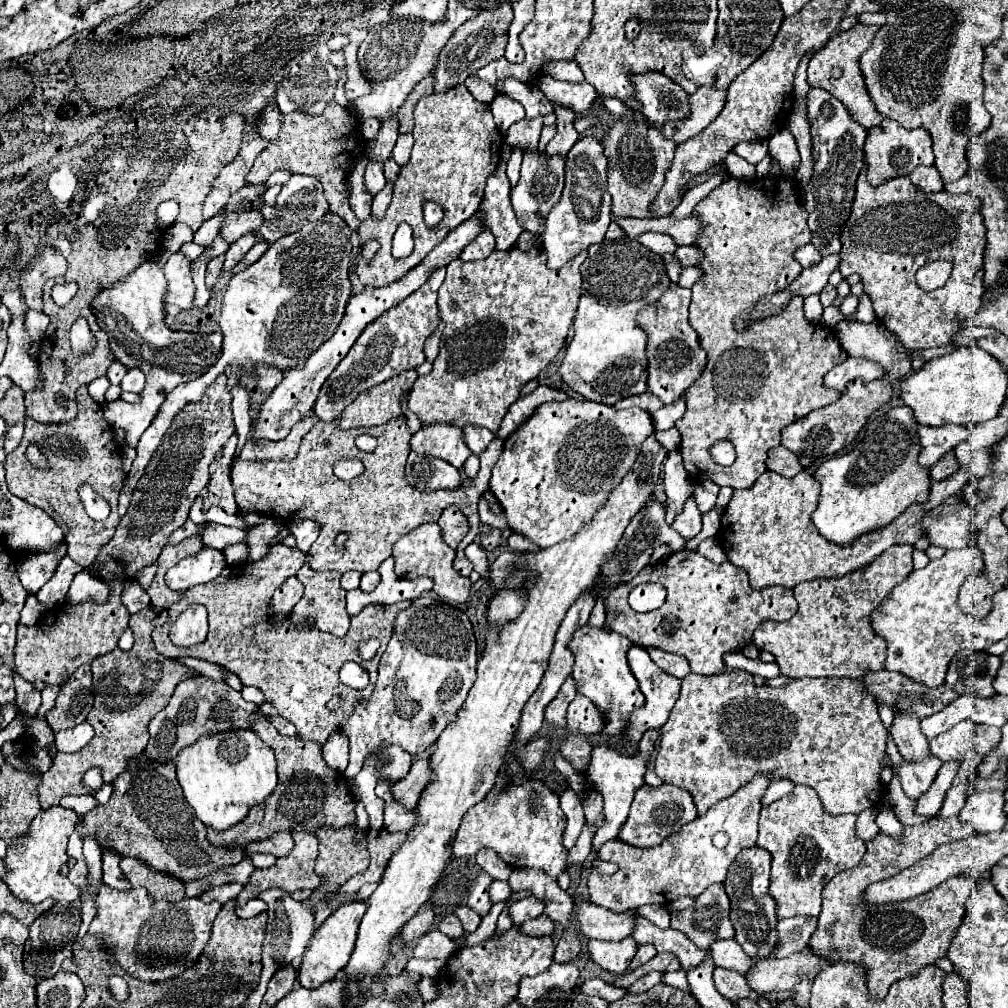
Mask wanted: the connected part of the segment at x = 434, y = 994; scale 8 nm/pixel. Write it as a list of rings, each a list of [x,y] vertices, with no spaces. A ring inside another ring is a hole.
[[[423,976],[417,984],[415,984],[417,992],[421,994],[423,1000],[437,1000],[439,998],[439,986],[437,986],[437,980],[429,978],[429,976]]]

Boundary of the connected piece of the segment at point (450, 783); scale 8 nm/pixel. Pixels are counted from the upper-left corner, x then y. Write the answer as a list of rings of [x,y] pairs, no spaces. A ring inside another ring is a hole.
[[[655,434],[647,438],[631,472],[623,478],[619,488],[611,492],[607,504],[595,514],[595,520],[571,540],[539,550],[537,554],[525,556],[523,552],[521,560],[512,551],[502,552],[494,564],[490,565],[491,574],[485,560],[485,550],[475,542],[465,548],[467,558],[475,566],[475,572],[491,580],[493,592],[499,588],[519,586],[525,576],[531,576],[527,572],[537,572],[539,578],[529,590],[529,602],[519,620],[505,624],[503,628],[489,628],[487,648],[477,666],[477,680],[471,686],[465,704],[459,708],[457,720],[449,724],[435,742],[437,750],[431,754],[435,780],[431,780],[431,784],[419,798],[419,824],[407,834],[403,846],[391,856],[379,886],[369,898],[369,908],[359,924],[355,950],[345,968],[347,980],[351,984],[359,982],[363,976],[381,974],[385,962],[393,956],[391,942],[399,938],[405,922],[409,922],[429,900],[431,888],[453,856],[453,842],[463,816],[469,808],[481,802],[495,784],[503,752],[507,750],[507,744],[513,740],[513,734],[519,726],[523,704],[531,698],[543,678],[563,616],[583,592],[595,588],[601,582],[603,564],[615,556],[615,548],[623,538],[627,524],[651,498],[653,488],[659,482],[659,468],[665,454],[667,452],[655,440]],[[493,568],[494,573],[511,571],[511,574],[493,574]]]

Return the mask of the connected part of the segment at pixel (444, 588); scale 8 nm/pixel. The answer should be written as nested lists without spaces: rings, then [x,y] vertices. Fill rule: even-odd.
[[[423,524],[409,532],[407,536],[399,538],[393,546],[393,556],[395,556],[395,574],[399,578],[419,578],[427,576],[435,582],[433,592],[447,604],[465,604],[471,596],[471,580],[459,576],[453,570],[453,558],[455,550],[443,542],[443,532],[439,524]]]

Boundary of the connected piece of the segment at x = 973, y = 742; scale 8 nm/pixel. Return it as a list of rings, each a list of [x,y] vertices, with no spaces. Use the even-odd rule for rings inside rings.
[[[961,722],[953,726],[949,732],[939,734],[935,740],[931,740],[929,748],[933,756],[947,762],[965,758],[967,754],[985,756],[999,740],[1001,740],[1001,730],[995,726]]]

